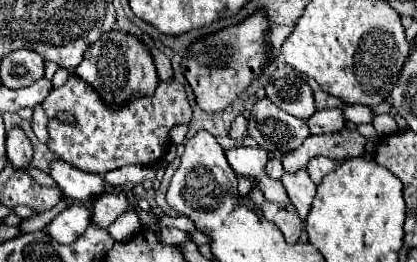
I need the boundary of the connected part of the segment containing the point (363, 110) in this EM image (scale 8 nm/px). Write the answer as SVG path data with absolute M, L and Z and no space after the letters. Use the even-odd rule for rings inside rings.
M347 105L343 107L343 113L345 113L345 121L351 121L355 125L373 121L373 113L367 105Z

